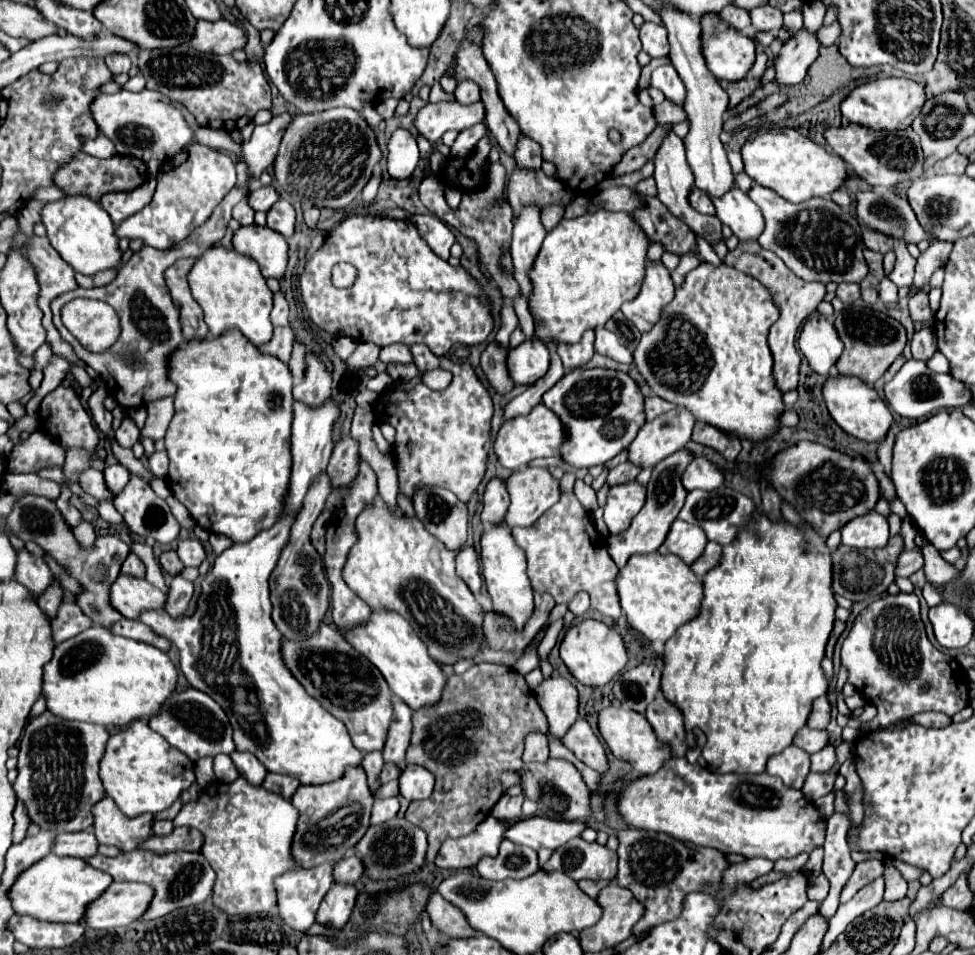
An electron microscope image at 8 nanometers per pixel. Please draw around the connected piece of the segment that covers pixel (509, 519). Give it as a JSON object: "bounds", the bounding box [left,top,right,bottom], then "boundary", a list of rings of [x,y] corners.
{"bounds":[504,468,560,528],"boundary":[[[546,468],[512,472],[506,486],[510,494],[510,508],[504,520],[510,528],[532,526],[560,498],[560,484]]]}

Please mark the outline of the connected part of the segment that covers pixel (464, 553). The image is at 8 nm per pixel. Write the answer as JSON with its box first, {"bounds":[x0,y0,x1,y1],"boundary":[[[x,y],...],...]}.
{"bounds":[456,546,482,596],"boundary":[[[466,546],[456,554],[456,572],[468,584],[468,588],[478,596],[482,588],[482,576],[480,576],[478,554],[472,546]]]}

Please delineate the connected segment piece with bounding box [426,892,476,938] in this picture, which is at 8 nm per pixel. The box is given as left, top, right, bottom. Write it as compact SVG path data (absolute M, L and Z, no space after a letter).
M434 892L428 898L426 914L430 916L432 926L444 936L444 938L470 938L476 932L470 928L464 914L454 908L450 902L446 902L438 892Z

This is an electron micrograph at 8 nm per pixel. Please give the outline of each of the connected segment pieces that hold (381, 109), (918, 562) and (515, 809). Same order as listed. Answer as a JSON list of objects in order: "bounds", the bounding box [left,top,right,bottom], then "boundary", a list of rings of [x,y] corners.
[{"bounds":[376,98,399,120],"boundary":[[[388,98],[386,101],[379,103],[376,106],[377,111],[380,113],[380,116],[386,120],[394,116],[395,110],[397,108],[399,101],[394,98]]]},{"bounds":[896,546,924,576],"boundary":[[[916,546],[912,550],[904,550],[898,558],[898,566],[896,566],[896,576],[910,576],[916,570],[920,570],[924,566],[924,558],[922,558],[922,548]]]},{"bounds":[492,794,524,822],"boundary":[[[504,794],[500,802],[492,808],[492,816],[496,818],[506,818],[508,822],[516,822],[522,818],[522,802],[524,796],[508,796]]]}]

